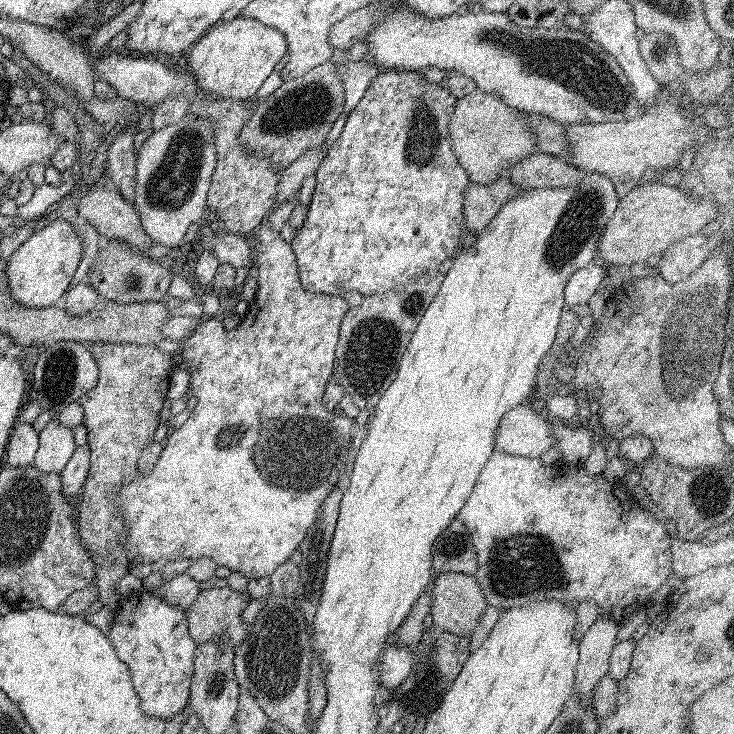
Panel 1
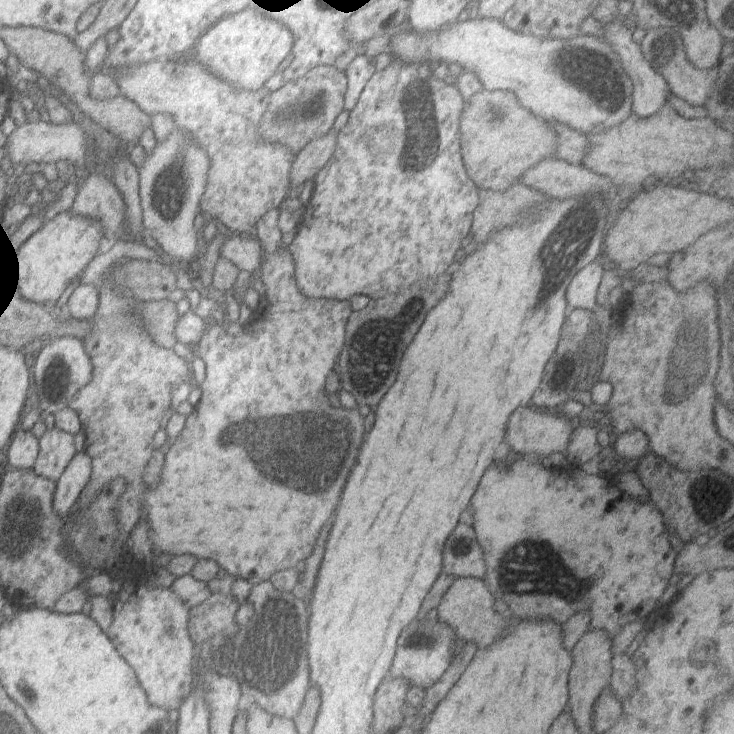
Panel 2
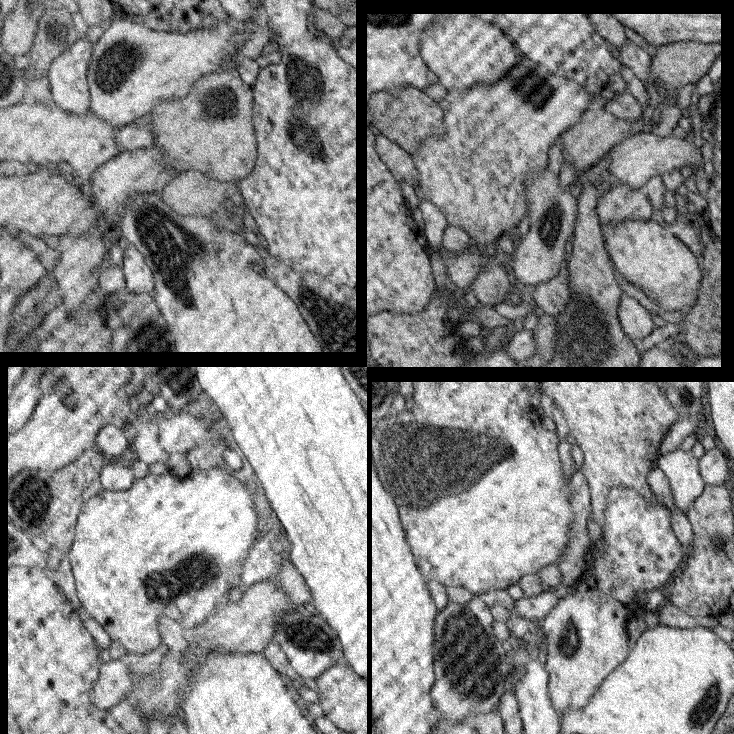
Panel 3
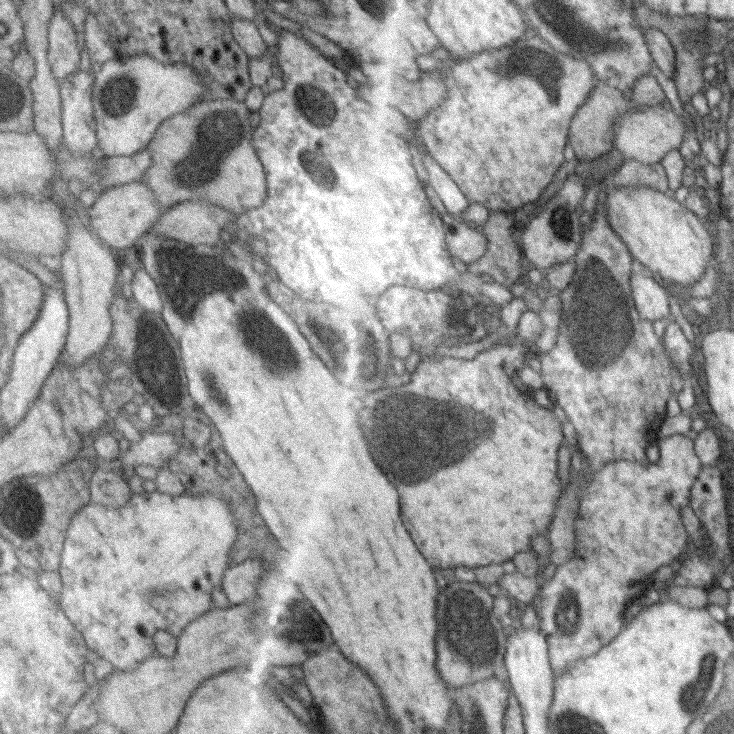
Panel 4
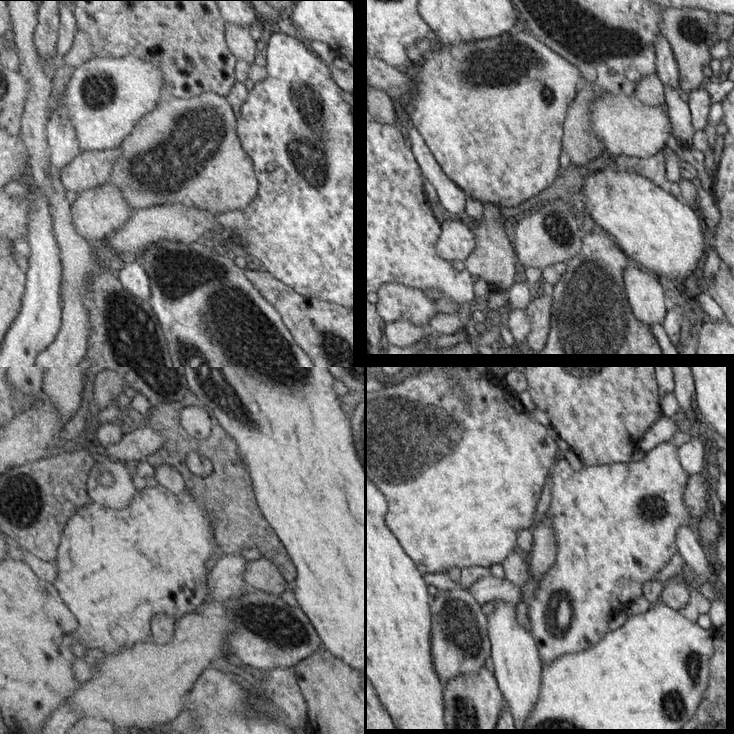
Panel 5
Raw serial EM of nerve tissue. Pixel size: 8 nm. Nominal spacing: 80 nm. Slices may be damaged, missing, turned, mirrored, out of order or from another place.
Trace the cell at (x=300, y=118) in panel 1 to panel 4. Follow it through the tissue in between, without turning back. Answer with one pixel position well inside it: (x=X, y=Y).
(x=417, y=99)

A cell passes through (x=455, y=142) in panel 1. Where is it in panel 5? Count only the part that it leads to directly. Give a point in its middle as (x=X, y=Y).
(x=188, y=151)

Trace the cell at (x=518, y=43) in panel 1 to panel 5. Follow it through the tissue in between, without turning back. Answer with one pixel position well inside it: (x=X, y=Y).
(x=108, y=96)

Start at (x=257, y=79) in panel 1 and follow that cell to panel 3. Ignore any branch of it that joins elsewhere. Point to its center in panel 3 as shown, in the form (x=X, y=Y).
(x=465, y=53)

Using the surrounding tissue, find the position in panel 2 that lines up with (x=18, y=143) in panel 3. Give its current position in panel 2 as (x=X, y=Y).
(x=704, y=158)

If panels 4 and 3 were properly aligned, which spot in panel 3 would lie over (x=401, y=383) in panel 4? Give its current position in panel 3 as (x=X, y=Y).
(x=404, y=407)

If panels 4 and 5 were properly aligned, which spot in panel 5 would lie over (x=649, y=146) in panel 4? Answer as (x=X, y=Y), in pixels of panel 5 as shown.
(x=647, y=142)

